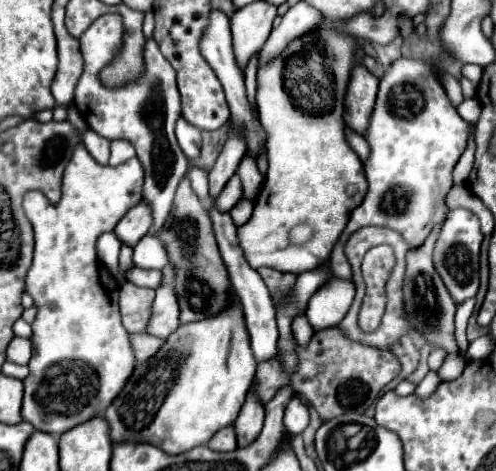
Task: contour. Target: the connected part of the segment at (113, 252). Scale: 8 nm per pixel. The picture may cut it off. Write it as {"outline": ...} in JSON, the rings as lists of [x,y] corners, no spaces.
{"outline":[[[103,233],[97,239],[97,257],[103,263],[103,267],[107,267],[111,271],[111,275],[119,281],[125,283],[125,279],[119,275],[117,271],[117,257],[119,257],[119,249],[121,249],[121,241],[117,239],[115,233]]]}

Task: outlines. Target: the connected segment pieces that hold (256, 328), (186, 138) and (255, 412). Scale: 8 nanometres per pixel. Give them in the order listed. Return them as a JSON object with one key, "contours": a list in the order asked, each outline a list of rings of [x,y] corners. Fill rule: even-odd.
{"contours":[[[[209,209],[209,215],[211,215],[211,221],[213,221],[217,247],[221,251],[221,257],[223,257],[225,267],[227,267],[229,277],[231,277],[231,285],[233,285],[233,289],[235,289],[241,305],[243,305],[253,355],[255,355],[257,363],[271,361],[277,355],[277,339],[279,339],[279,331],[277,331],[277,323],[275,323],[275,305],[273,305],[271,293],[267,289],[267,285],[263,283],[261,275],[247,265],[247,261],[243,257],[243,251],[241,251],[241,247],[237,243],[237,225],[233,223],[231,215],[229,213],[219,213],[215,209]]],[[[179,117],[177,127],[175,127],[175,135],[179,141],[179,147],[183,149],[183,153],[189,159],[195,159],[199,155],[199,145],[201,145],[201,131],[197,127],[193,127],[191,123],[187,123],[183,117]]],[[[249,393],[247,403],[241,407],[241,413],[233,423],[235,433],[237,433],[237,445],[241,449],[251,445],[259,437],[259,433],[263,429],[263,419],[265,419],[263,405],[255,399],[253,393]]]]}

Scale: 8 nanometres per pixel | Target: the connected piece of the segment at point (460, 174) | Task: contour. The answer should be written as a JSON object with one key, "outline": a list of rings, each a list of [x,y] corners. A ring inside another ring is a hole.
{"outline":[[[473,131],[469,137],[464,153],[461,155],[453,170],[453,182],[455,185],[460,185],[467,181],[469,174],[473,169],[475,150],[475,132]]]}

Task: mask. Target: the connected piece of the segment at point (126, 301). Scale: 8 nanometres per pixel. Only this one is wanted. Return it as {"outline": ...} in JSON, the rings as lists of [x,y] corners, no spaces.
{"outline":[[[127,281],[121,287],[121,319],[123,327],[129,333],[145,333],[149,319],[151,319],[151,307],[155,299],[155,289],[149,287],[137,287],[131,281]]]}

